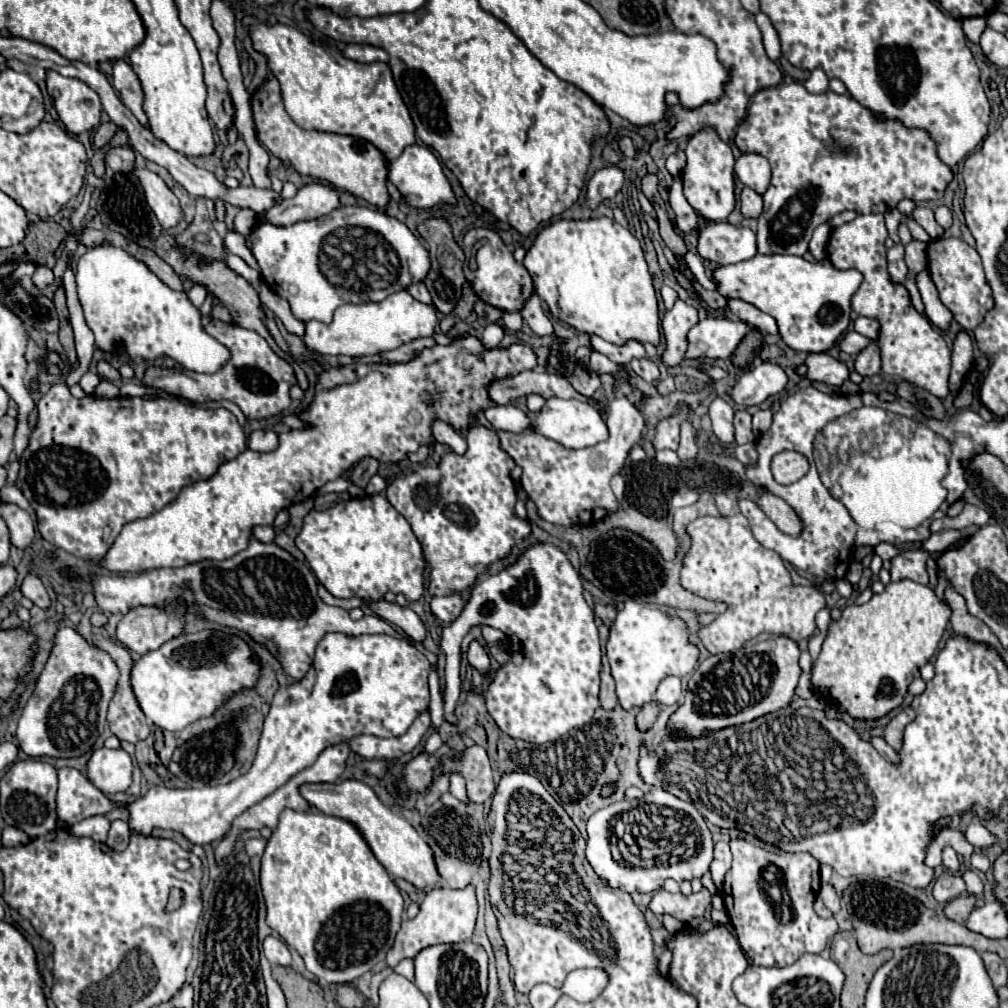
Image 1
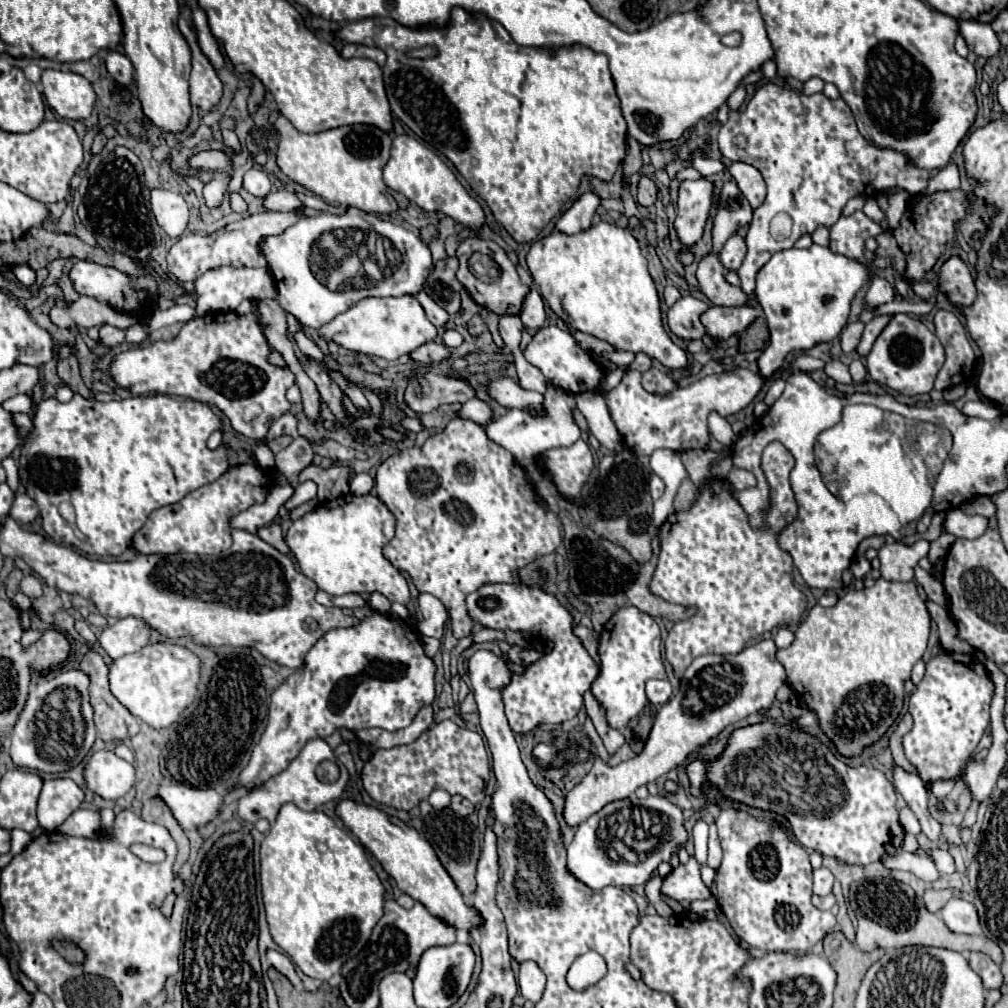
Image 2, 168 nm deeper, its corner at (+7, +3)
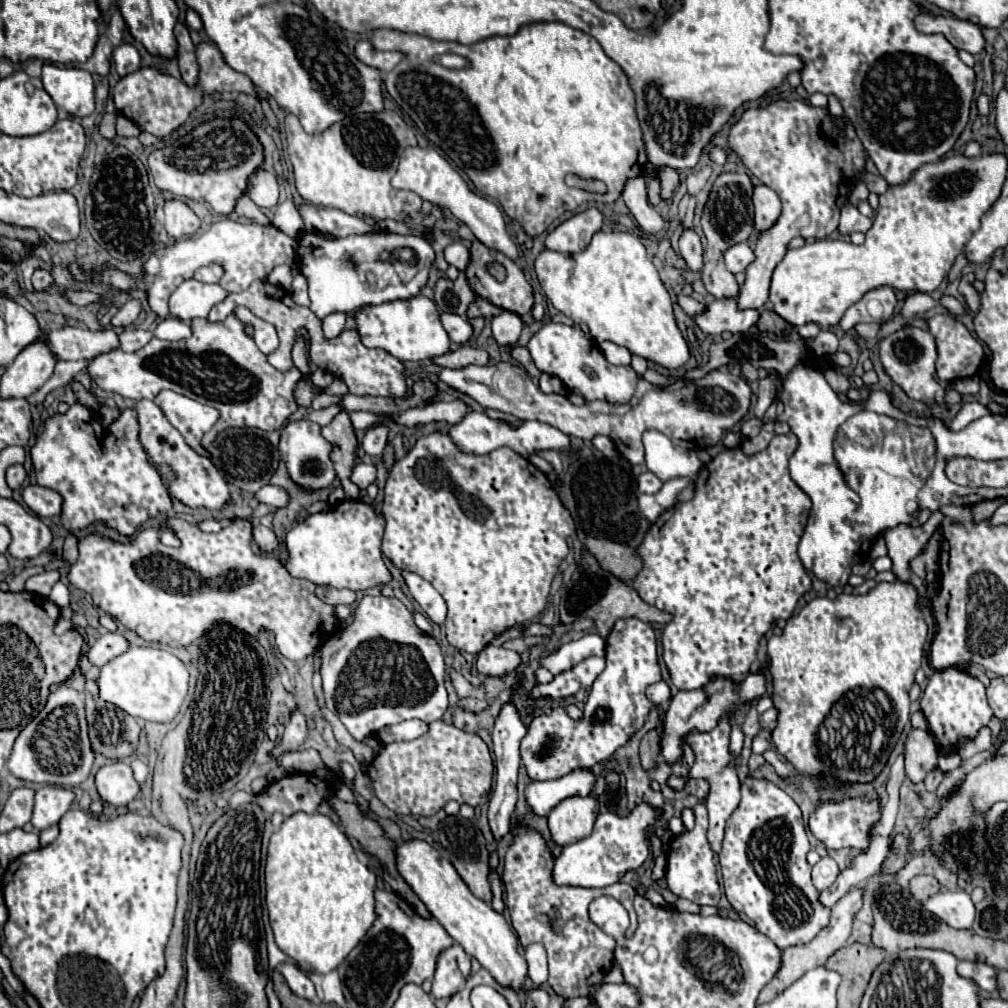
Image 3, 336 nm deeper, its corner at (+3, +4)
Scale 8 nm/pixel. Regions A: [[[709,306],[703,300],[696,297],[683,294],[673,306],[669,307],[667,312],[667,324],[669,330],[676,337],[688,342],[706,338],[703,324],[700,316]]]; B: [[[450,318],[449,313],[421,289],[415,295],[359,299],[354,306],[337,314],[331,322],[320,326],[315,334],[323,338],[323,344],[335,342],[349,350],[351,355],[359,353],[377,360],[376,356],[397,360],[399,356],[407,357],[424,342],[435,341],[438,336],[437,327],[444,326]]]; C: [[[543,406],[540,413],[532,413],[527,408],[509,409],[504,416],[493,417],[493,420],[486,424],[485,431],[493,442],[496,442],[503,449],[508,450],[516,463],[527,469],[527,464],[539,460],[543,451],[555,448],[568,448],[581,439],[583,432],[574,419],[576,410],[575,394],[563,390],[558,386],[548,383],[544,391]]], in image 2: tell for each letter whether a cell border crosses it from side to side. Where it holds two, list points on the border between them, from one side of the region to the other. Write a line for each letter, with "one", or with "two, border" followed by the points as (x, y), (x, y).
A: one
B: two, border (414, 295), (426, 317), (436, 327)
C: one

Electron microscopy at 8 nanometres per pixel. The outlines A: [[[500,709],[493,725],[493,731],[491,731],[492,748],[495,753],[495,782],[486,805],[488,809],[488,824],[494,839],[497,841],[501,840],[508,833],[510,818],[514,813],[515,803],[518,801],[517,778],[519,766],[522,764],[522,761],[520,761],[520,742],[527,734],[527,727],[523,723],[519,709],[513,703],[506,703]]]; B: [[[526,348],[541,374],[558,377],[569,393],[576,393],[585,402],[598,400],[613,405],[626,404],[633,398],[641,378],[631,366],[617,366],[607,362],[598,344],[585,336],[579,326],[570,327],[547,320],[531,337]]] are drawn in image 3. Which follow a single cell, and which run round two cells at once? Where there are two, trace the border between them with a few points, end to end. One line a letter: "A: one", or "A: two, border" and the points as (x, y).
A: one
B: one

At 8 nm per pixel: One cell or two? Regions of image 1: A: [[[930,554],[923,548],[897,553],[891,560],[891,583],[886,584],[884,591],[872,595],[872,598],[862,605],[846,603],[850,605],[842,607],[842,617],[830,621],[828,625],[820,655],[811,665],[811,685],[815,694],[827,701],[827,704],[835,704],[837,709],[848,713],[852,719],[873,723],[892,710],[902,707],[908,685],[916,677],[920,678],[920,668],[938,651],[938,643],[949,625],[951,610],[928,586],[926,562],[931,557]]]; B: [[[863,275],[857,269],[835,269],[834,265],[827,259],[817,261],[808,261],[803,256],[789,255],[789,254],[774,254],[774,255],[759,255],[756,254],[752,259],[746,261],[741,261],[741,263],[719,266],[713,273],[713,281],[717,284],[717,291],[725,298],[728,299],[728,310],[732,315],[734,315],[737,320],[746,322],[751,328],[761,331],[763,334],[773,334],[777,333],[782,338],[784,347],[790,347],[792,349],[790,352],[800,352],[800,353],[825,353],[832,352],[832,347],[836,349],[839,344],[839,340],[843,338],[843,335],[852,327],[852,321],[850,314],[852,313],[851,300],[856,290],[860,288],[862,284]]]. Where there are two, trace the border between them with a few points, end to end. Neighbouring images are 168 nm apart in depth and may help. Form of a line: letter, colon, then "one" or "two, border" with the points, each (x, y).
A: two, border (891, 582), (900, 579), (910, 579), (927, 586)
B: two, border (727, 298), (741, 298), (767, 312), (775, 320), (778, 332)

